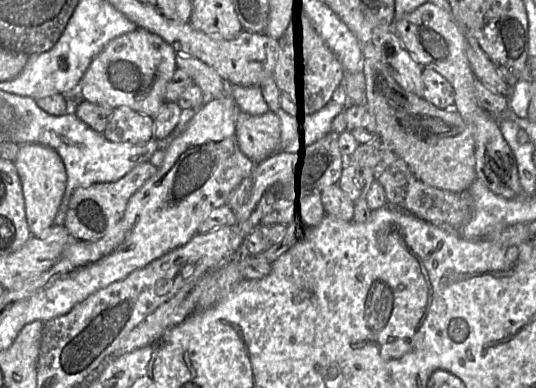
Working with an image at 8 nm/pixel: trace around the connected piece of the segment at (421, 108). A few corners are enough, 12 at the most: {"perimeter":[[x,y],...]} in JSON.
{"perimeter":[[362,46],[377,135],[430,187],[477,179],[473,128]]}

